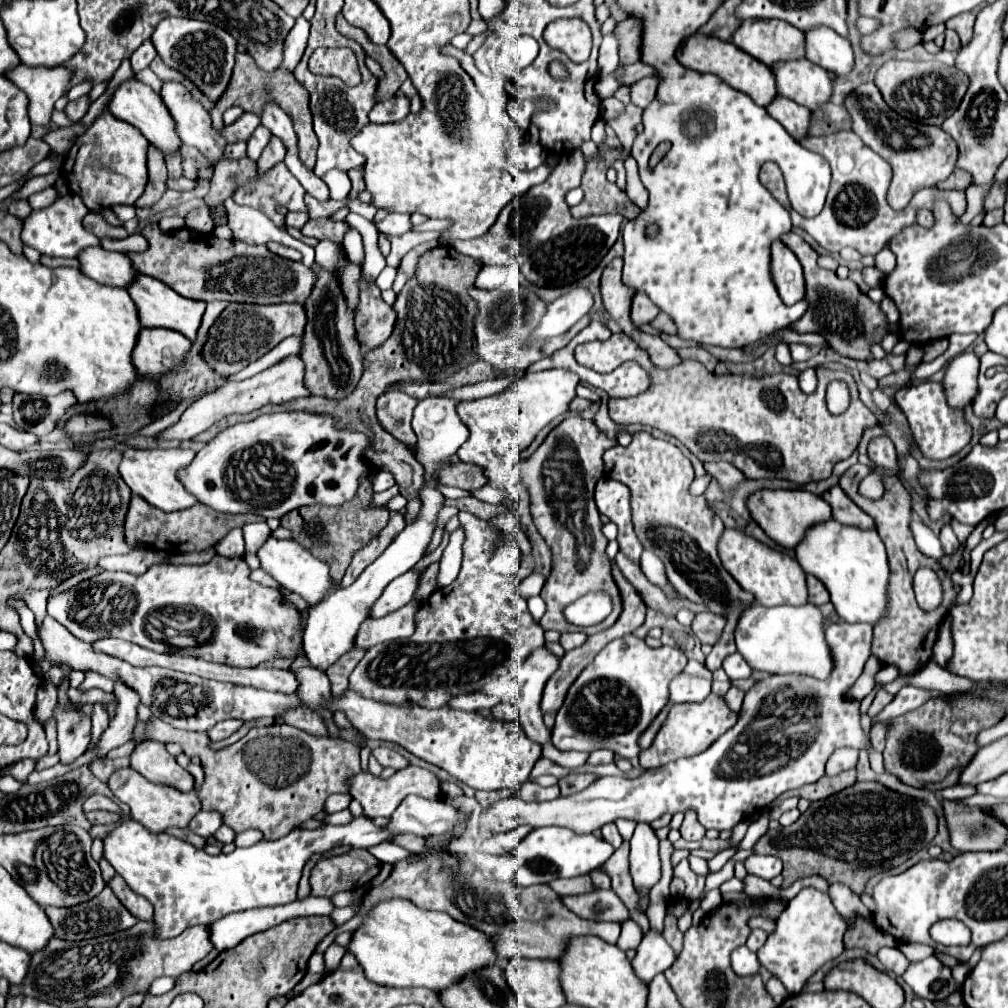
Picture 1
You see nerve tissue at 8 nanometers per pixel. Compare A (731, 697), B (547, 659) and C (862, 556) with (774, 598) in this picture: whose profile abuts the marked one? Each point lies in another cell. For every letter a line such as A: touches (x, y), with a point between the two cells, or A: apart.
A: apart
B: apart
C: touches (800, 564)

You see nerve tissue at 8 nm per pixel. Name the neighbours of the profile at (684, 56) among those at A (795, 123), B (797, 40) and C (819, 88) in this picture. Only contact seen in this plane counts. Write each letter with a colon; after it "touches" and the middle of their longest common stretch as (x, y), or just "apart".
A: touches (773, 101)
B: touches (750, 54)
C: touches (775, 80)

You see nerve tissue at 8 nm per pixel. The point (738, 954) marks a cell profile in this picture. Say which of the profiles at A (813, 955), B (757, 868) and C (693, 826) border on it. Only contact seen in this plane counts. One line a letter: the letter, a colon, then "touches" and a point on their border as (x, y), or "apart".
A: touches (758, 959)
B: apart
C: apart

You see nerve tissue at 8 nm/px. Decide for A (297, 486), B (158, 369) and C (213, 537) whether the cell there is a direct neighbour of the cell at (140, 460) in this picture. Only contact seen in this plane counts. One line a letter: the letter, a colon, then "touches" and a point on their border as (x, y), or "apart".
A: touches (182, 482)
B: apart
C: touches (161, 509)

